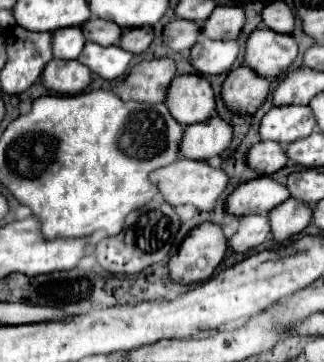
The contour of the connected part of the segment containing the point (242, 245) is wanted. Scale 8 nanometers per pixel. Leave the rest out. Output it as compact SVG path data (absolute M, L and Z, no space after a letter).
M245 215L239 219L239 229L229 239L229 245L233 251L245 253L249 249L259 247L269 233L271 233L271 225L265 215Z

